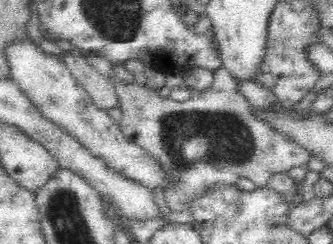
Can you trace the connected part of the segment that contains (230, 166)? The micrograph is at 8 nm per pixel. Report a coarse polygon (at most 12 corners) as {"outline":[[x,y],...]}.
{"outline":[[112,64],[121,130],[182,180],[188,196],[219,181],[306,166],[310,148],[275,128],[222,64],[183,102]]}

